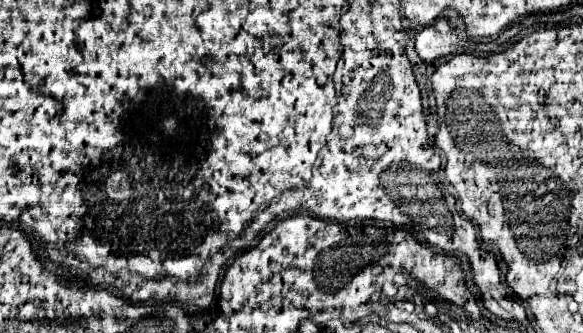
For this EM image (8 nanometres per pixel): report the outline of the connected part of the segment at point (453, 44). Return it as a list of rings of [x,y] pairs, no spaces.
[[[444,18],[436,20],[434,24],[426,26],[424,32],[420,30],[416,34],[416,52],[426,62],[436,62],[448,54],[464,50],[464,46],[466,42],[458,38],[454,28],[450,28]]]

